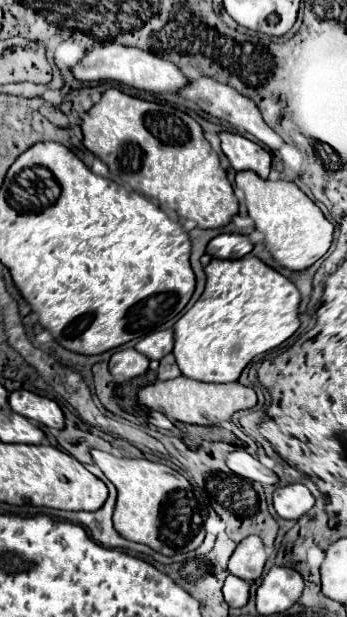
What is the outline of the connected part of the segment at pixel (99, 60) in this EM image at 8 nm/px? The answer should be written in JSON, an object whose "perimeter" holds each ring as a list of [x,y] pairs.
{"perimeter":[[[121,44],[93,46],[83,56],[83,60],[71,68],[71,74],[79,82],[117,80],[121,84],[129,84],[129,86],[149,90],[149,92],[177,92],[179,88],[183,88],[183,84],[187,84],[187,78],[183,76],[183,72],[179,72],[179,68],[175,68],[175,64],[171,64],[171,62],[151,54],[151,52],[143,52],[141,48],[121,46]]]}

